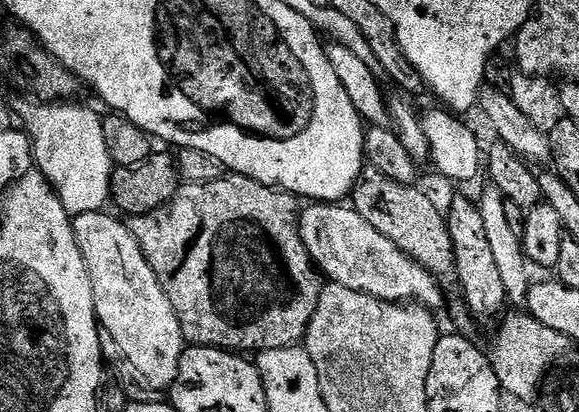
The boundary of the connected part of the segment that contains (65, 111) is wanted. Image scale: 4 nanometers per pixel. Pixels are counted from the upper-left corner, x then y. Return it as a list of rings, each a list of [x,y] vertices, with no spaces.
[[[28,102],[18,108],[18,116],[24,119],[23,131],[32,142],[32,159],[38,172],[52,184],[56,197],[62,202],[68,215],[75,218],[82,214],[99,212],[109,203],[112,195],[114,165],[110,150],[106,150],[106,134],[101,113],[83,108],[77,102]]]

